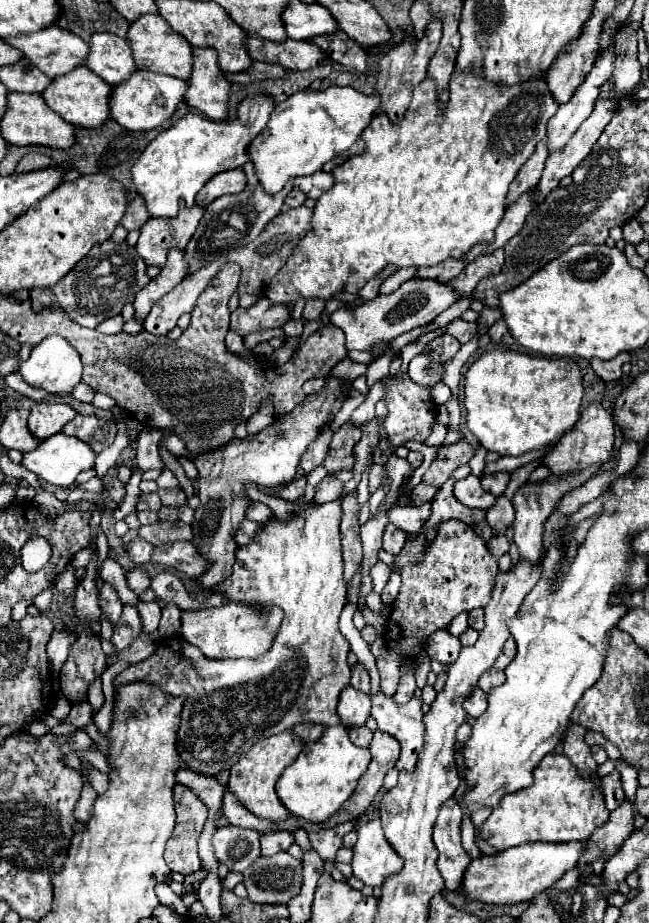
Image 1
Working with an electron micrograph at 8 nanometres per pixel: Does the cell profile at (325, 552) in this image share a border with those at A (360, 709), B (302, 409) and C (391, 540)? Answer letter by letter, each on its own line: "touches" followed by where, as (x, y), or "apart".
A: touches (337, 704)
B: touches (231, 570)
C: apart

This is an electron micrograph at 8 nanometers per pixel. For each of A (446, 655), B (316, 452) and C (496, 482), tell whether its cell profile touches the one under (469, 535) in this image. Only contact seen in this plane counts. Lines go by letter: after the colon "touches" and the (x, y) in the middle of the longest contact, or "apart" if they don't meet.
A: touches (432, 633)
B: apart
C: apart

